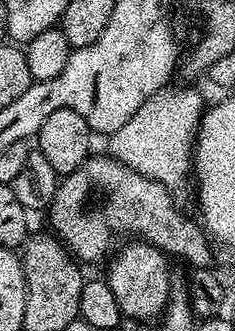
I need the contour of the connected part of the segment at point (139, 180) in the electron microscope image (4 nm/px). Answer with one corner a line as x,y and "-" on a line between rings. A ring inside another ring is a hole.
89,155
72,173
67,174
57,184
56,193
46,209
48,221
52,224
51,232
77,262
103,262
121,244
120,237
129,233
129,238
161,249
169,258
181,257
192,267
211,266
214,249
204,231
198,228
195,220
187,221
176,210
175,203
168,201
164,194
167,192
162,191
161,185
126,167
115,157
103,156

